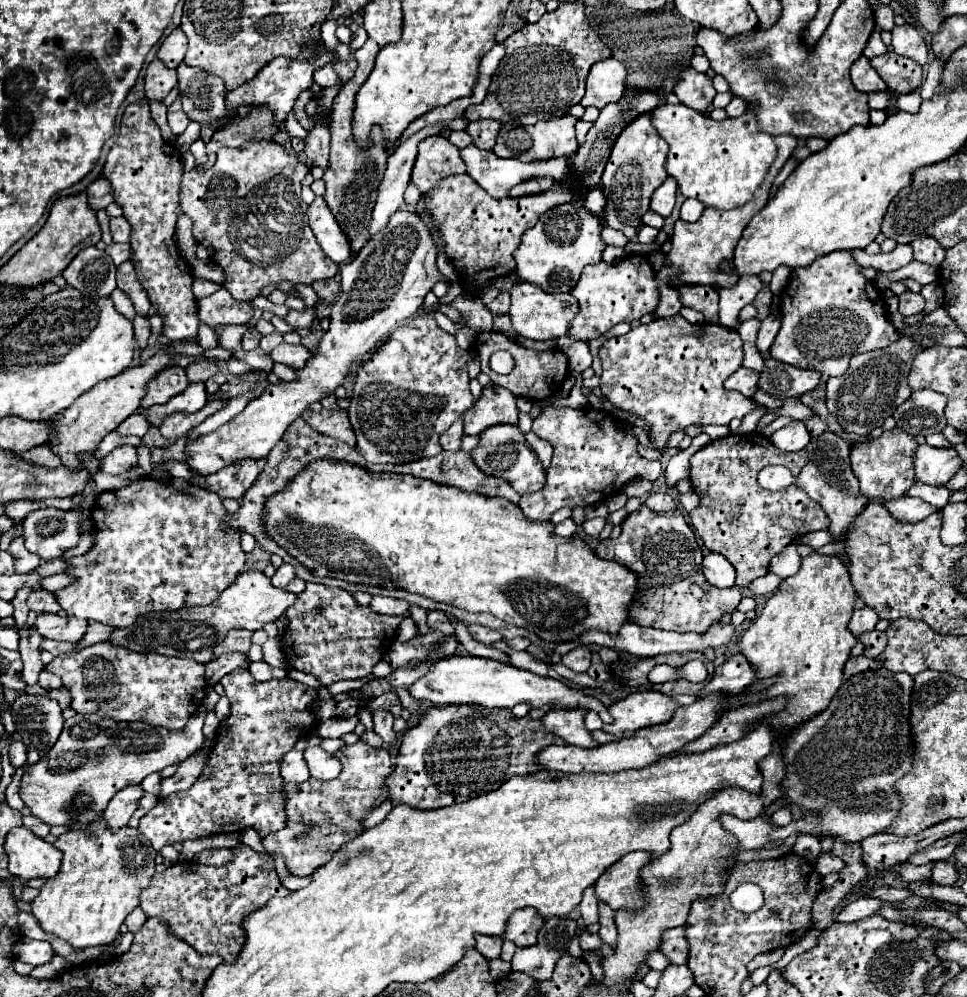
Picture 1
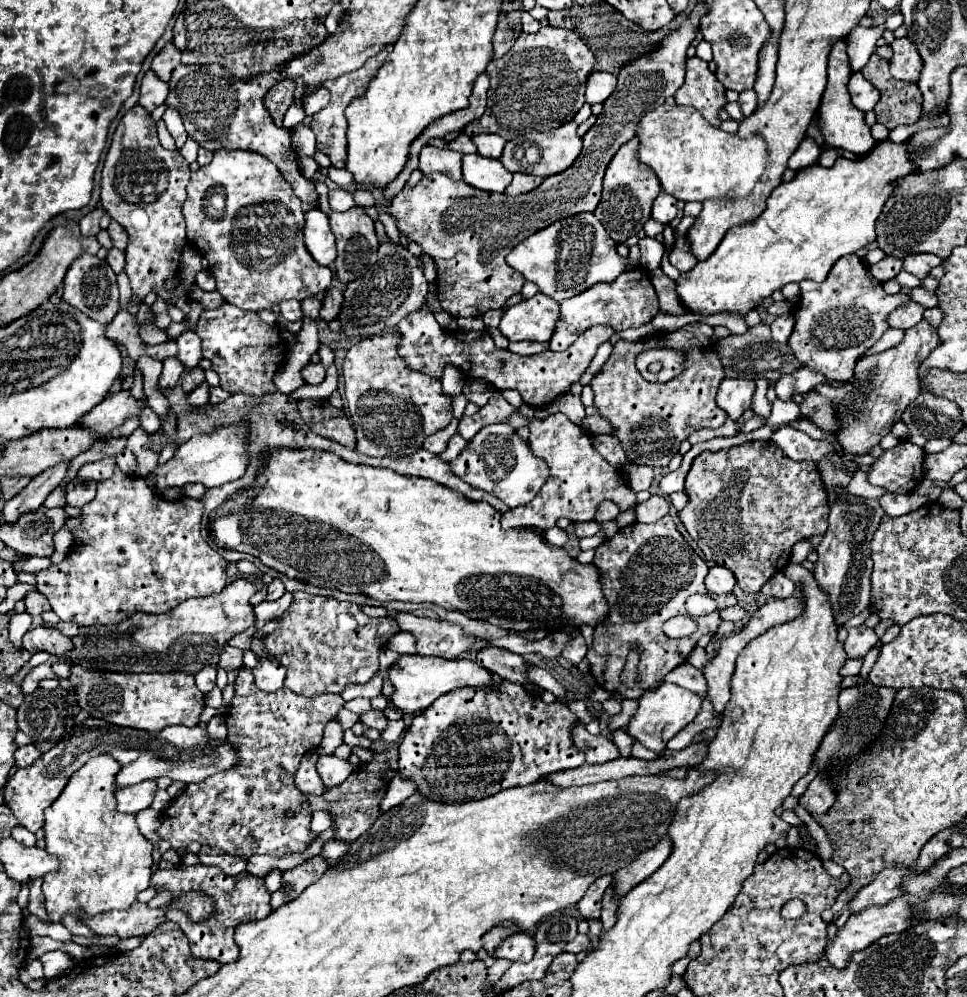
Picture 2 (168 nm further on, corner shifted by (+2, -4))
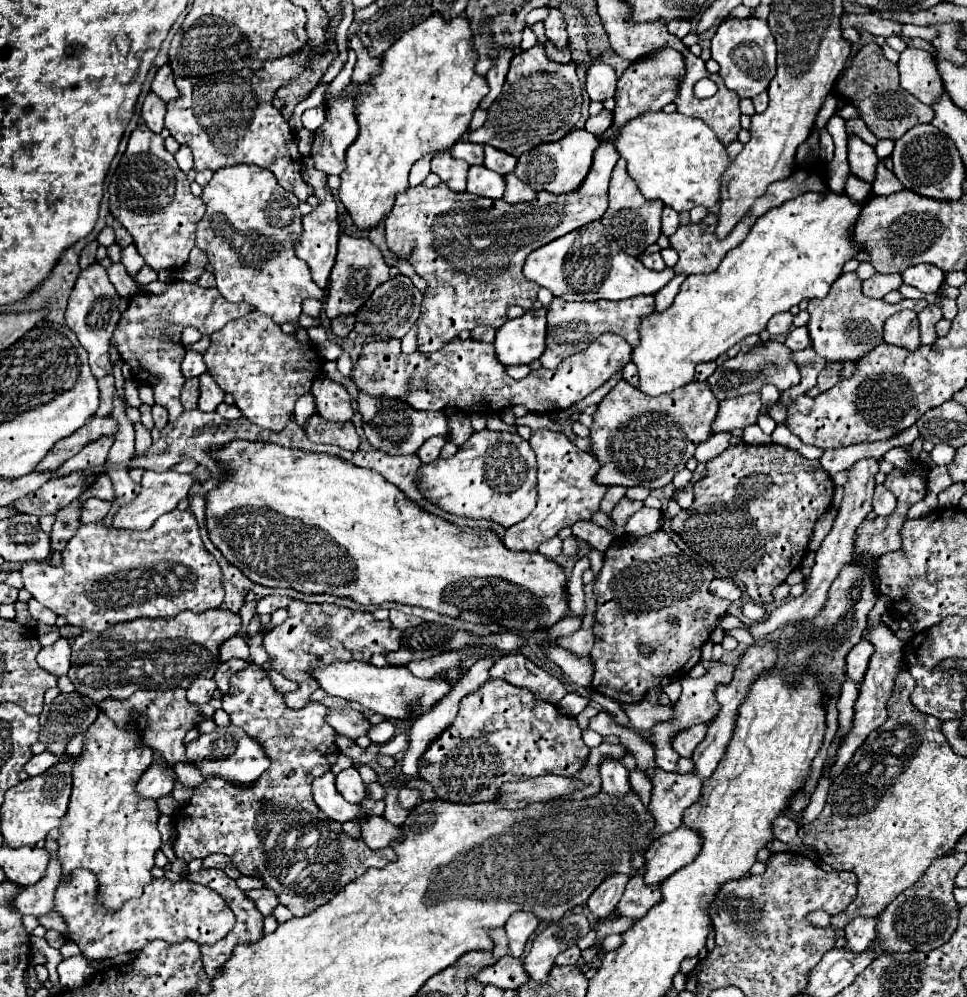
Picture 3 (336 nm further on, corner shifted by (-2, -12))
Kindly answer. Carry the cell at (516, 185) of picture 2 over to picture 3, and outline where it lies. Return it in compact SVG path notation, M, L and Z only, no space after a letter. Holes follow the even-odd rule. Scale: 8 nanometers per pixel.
M513 174L505 176L507 180L507 190L505 190L505 196L503 200L509 202L509 204L515 204L515 202L527 202L527 200L533 200L537 196L535 190L531 190L529 186L525 186L521 180L517 180Z

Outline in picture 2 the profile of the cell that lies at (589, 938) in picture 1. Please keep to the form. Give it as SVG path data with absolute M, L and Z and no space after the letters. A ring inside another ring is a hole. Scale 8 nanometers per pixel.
M577 934L571 942L565 944L565 952L573 952L573 954L577 954L577 952L587 950L587 946L589 946L589 938L587 938L587 934Z

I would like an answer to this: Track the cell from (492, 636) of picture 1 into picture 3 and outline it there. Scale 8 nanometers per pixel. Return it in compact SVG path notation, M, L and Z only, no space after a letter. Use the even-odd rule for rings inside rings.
M519 652L505 654L499 660L495 660L495 664L489 670L489 676L501 678L517 688L525 688L533 692L537 700L545 700L545 702L557 704L567 694L565 686L555 676L541 670Z

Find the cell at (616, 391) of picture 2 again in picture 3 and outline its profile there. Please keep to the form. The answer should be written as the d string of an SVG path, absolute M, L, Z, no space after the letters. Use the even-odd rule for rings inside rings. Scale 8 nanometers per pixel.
M619 380L601 400L591 428L591 446L601 462L597 482L605 486L647 486L661 488L685 468L699 442L707 440L711 424L719 410L719 400L713 398L709 382L693 382L669 394L649 398L627 380Z

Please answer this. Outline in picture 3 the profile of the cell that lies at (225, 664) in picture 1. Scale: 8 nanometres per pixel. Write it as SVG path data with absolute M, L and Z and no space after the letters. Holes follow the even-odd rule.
M197 678L189 688L187 688L187 700L197 704L197 706L205 706L213 700L213 692L217 690L217 684L213 682L213 678Z

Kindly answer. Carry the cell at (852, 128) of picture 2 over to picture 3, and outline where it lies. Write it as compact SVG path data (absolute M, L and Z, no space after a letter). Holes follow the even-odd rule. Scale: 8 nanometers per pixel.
M847 138L847 150L849 150L851 172L855 172L855 176L859 176L865 182L873 182L875 168L879 162L875 148L861 142L859 138Z

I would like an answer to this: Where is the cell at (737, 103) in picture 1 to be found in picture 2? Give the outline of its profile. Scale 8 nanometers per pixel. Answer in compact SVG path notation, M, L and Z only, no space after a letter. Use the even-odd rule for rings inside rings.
M745 90L745 92L741 92L741 94L739 94L739 104L741 104L745 116L753 114L755 108L757 108L757 94L755 94L753 90Z

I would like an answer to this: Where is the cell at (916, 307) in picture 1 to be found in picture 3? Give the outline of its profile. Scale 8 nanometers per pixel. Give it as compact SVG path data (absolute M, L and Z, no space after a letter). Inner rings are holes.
M901 310L887 318L883 340L893 346L903 346L907 350L919 348L919 322L917 312Z

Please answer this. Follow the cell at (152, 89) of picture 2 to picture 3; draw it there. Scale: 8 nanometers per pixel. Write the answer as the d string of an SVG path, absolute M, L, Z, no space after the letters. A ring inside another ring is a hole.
M149 92L149 94L145 96L141 116L143 116L143 122L149 126L149 130L153 130L153 132L157 132L157 134L163 130L165 110L167 110L167 104L165 104L161 98L157 98L157 94Z

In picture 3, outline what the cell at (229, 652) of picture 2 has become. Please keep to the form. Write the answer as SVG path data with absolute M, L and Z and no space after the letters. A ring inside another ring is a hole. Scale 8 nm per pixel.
M231 658L229 662L223 662L215 668L215 676L213 680L217 682L217 688L225 694L229 690L229 680L233 674L237 674L239 670L243 670L245 666L249 666L247 660L239 660L239 658Z

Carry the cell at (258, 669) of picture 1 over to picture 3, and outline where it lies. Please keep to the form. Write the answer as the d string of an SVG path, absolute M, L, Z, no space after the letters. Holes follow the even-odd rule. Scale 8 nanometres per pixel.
M265 670L265 672L269 674L269 680L273 682L273 688L275 688L281 696L285 696L285 694L297 690L297 682L287 680L283 674L279 674L279 672L275 672L275 670Z

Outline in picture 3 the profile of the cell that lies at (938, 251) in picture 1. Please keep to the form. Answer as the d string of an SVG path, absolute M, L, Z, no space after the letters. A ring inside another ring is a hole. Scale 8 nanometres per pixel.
M917 264L903 272L903 282L919 288L925 294L939 292L943 278L945 278L945 272L937 266L929 266L929 264Z

